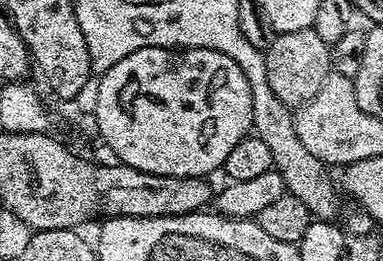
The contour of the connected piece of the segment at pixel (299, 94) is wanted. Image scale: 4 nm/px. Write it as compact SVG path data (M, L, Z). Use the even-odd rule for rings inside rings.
M312 27L279 33L264 52L266 79L270 81L270 90L274 90L274 94L278 94L278 98L282 98L282 102L289 106L310 102L310 98L322 90L326 78L333 75L332 55L333 49L322 42L322 38L318 38Z

